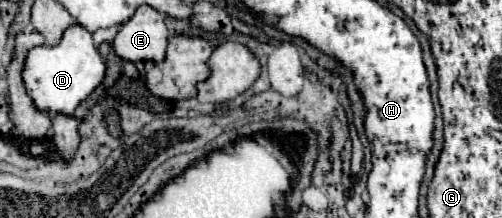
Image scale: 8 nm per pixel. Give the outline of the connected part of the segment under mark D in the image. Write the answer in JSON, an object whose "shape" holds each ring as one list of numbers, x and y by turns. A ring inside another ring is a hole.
{"shape":[[74,23,64,31,58,45,38,45,28,51,22,67,22,79,26,93,32,97,38,111,46,111,50,115,74,115,74,109,102,83,104,69,104,61,92,41,92,35,82,25]]}

